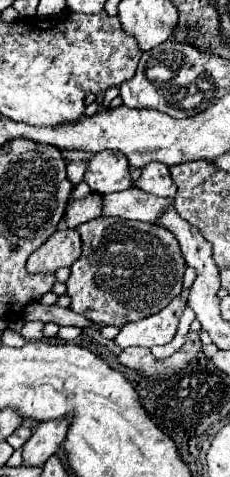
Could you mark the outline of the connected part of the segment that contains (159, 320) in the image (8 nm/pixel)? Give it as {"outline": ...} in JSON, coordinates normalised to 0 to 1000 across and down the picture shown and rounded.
{"outline":[[[770,621],[752,633],[735,633],[726,646],[700,654],[639,662],[596,675],[543,679],[509,709],[491,713],[517,730],[561,730],[561,725],[604,725],[604,730],[657,730],[683,721],[726,721],[752,713],[778,662],[804,646],[804,633]]]}

